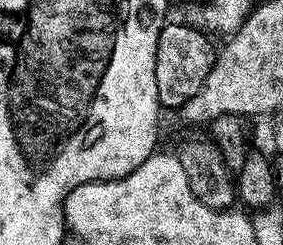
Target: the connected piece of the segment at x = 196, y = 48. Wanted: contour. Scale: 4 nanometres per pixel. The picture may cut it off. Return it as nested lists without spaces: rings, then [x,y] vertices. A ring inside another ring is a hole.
[[[167,22],[162,25],[162,33],[156,46],[156,94],[159,105],[163,109],[174,108],[180,110],[192,94],[204,86],[208,74],[214,65],[216,55],[216,44],[211,37],[201,28],[194,27],[189,22],[173,24]],[[210,39],[210,40],[209,40]]]

